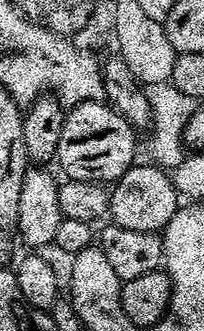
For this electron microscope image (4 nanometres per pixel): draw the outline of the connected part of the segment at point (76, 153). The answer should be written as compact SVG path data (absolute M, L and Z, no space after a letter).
M102 100L79 102L77 106L69 107L63 117L57 165L62 165L69 180L113 184L135 165L134 135L135 128L114 106Z

